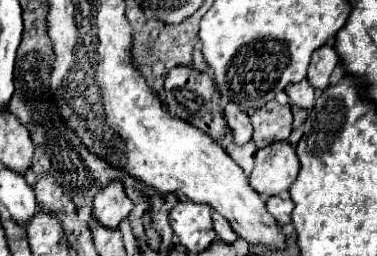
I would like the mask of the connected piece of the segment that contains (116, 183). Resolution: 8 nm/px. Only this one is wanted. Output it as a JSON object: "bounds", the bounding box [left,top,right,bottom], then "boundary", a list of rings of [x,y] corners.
{"bounds":[93,178,133,228],"boundary":[[[113,178],[105,188],[101,188],[95,194],[93,216],[109,228],[117,228],[119,222],[127,218],[131,210],[133,210],[133,202],[125,194],[125,186],[121,178]]]}

